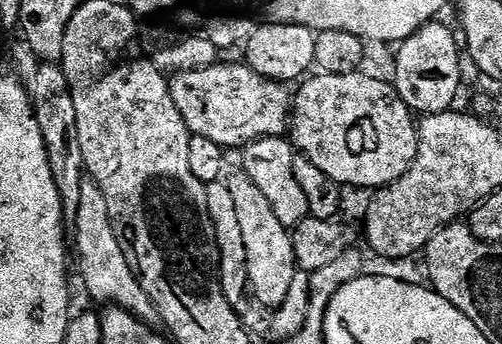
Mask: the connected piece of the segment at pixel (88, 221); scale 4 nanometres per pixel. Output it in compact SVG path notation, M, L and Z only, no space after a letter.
M85 180L81 184L81 200L79 211L73 215L75 222L75 242L73 238L73 250L79 253L79 274L83 277L83 286L91 298L99 302L107 302L112 307L128 310L135 318L151 324L156 321L155 303L145 296L141 284L135 279L131 266L125 260L125 254L121 252L117 236L111 227L105 198L101 196L101 190L95 182Z

